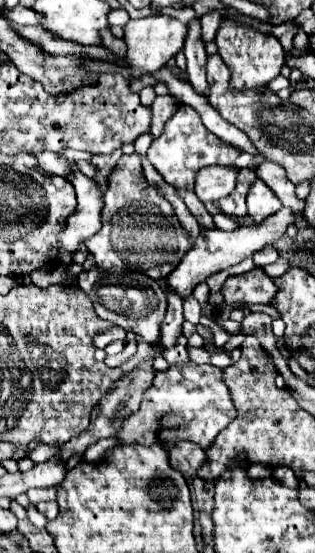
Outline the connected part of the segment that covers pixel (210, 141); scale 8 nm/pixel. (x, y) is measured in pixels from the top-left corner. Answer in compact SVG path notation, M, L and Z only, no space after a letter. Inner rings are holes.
M180 104L177 112L165 123L162 134L153 140L149 151L147 151L147 159L151 161L151 165L175 189L193 191L195 177L203 167L207 167L207 165L233 165L233 161L241 155L241 149L237 149L229 143L223 143L217 135L209 133L205 129L205 125L201 123L201 119L196 119L196 112L191 106ZM181 119L195 119L195 121L188 123L187 120L184 130Z

